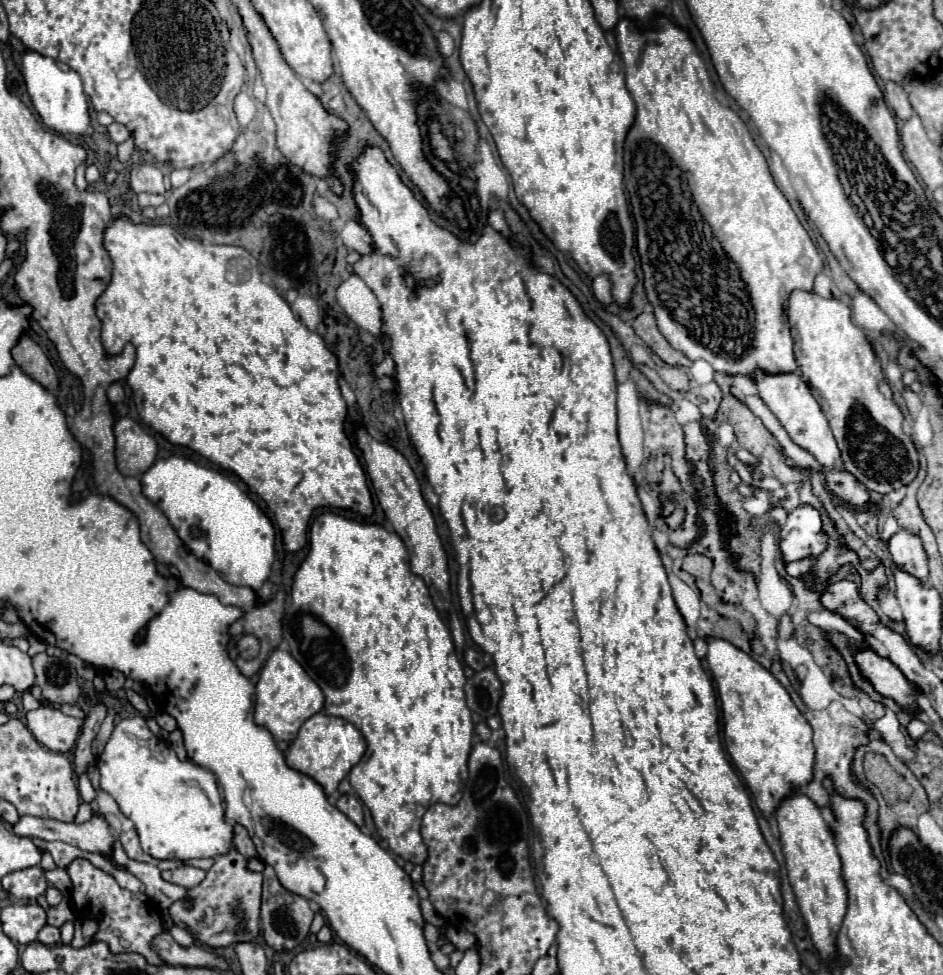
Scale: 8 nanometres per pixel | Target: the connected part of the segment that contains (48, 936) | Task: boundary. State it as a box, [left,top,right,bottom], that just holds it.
[38,926,60,946]

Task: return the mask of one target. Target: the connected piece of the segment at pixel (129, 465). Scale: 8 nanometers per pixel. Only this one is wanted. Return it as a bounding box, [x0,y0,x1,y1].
[114,418,156,478]

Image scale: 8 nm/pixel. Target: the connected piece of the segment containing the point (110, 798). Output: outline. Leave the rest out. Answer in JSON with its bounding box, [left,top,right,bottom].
[98,716,232,858]

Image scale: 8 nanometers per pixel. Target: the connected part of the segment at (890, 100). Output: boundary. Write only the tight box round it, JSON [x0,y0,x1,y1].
[884,82,914,120]

